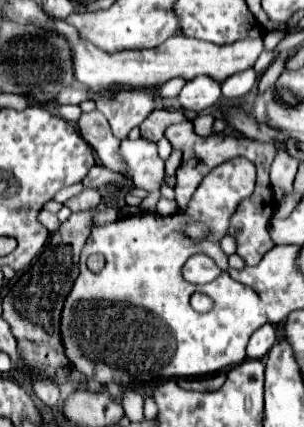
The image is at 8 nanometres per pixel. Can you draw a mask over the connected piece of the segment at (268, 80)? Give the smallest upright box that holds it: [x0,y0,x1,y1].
[258,58,285,94]

